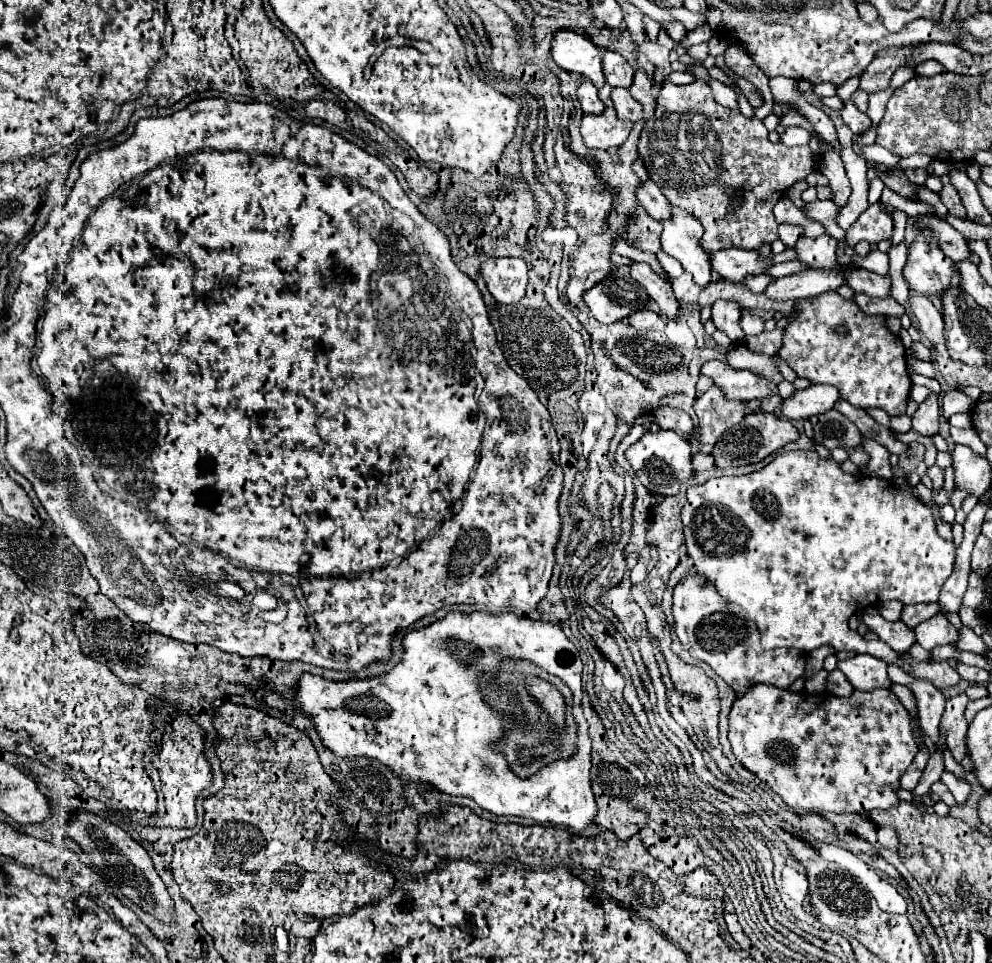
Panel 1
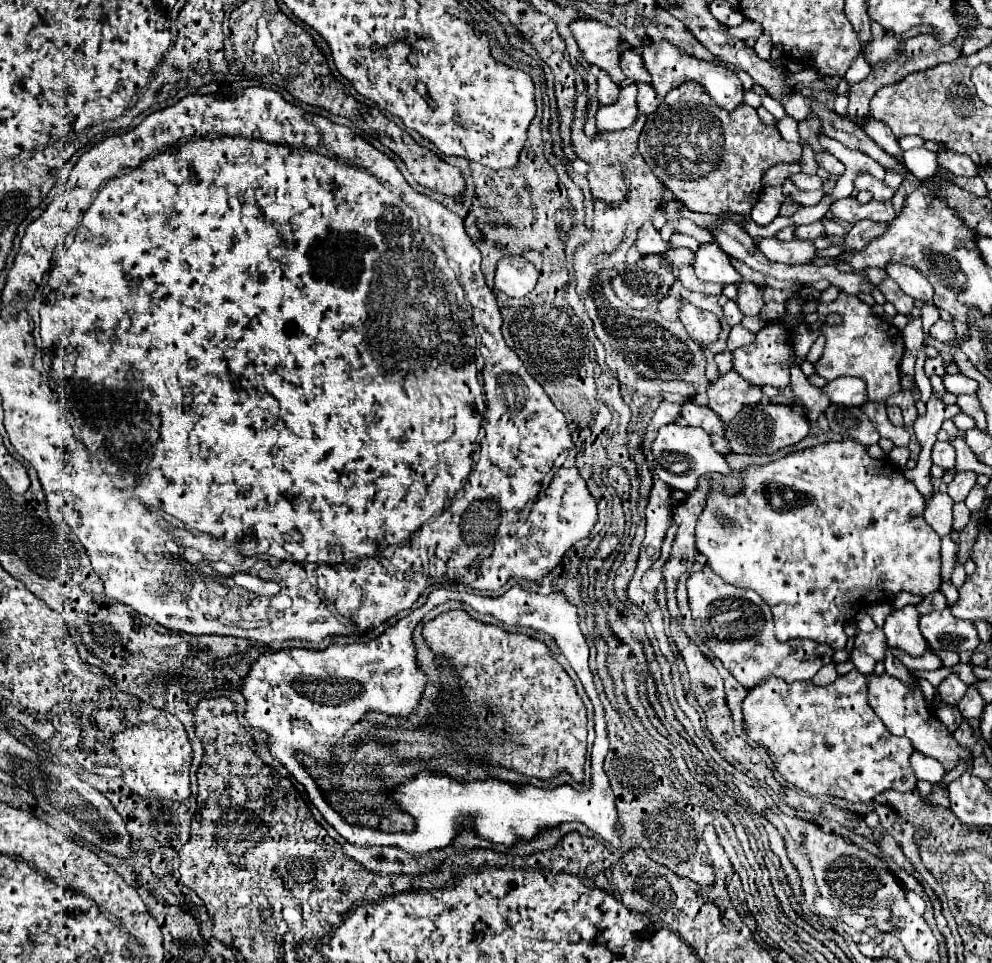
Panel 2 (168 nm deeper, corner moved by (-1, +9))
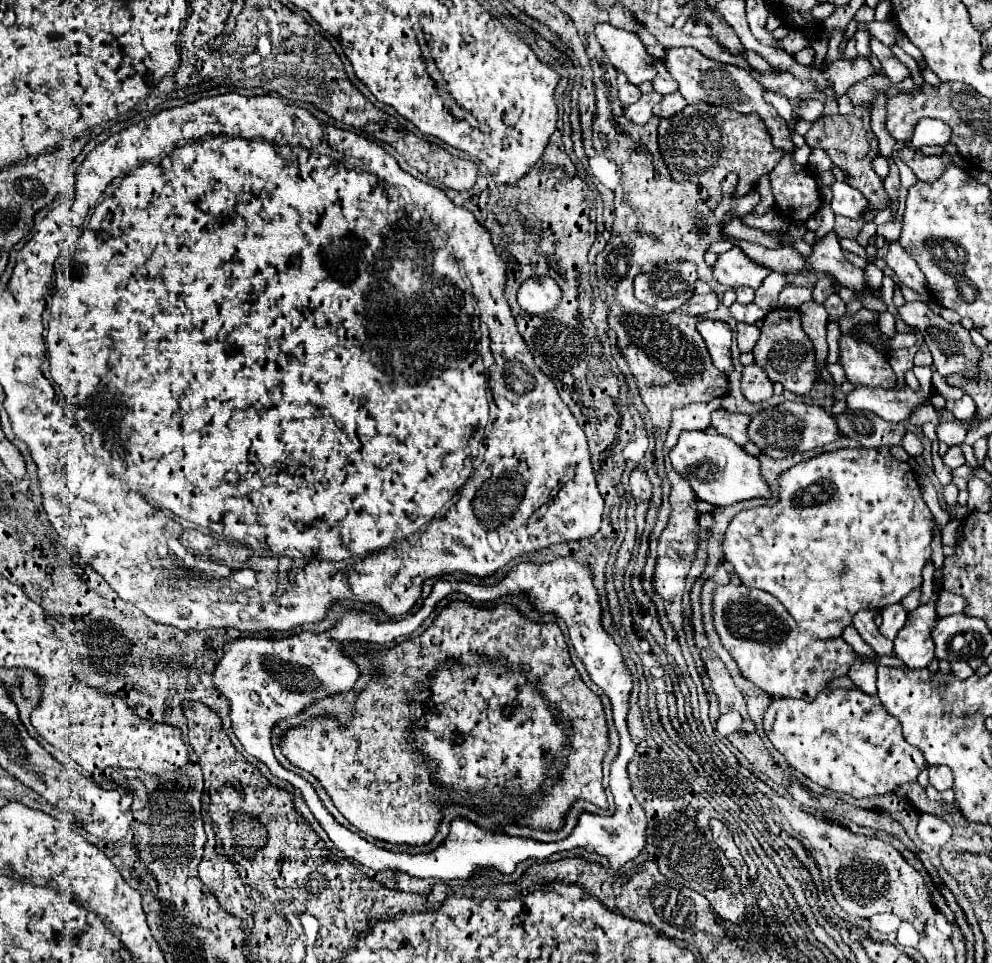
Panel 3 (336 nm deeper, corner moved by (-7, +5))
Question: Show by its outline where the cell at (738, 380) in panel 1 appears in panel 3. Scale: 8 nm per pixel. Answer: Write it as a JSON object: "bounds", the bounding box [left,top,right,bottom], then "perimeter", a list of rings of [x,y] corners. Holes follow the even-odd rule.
{"bounds":[753,308,819,396],"perimeter":[[[775,308],[771,310],[761,328],[761,336],[753,348],[755,362],[761,366],[771,382],[781,382],[785,390],[795,392],[799,396],[807,394],[813,384],[819,382],[817,376],[817,362],[815,362],[815,348],[809,336],[801,328],[801,314],[795,308]]]}

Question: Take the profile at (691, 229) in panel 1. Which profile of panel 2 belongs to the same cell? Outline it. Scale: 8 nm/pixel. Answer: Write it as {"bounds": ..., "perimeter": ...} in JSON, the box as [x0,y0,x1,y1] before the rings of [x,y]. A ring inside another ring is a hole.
{"bounds":[693,244,741,284],"perimeter":[[[701,244],[699,250],[695,250],[695,262],[693,262],[695,274],[701,280],[707,282],[719,282],[719,284],[737,284],[741,276],[735,272],[735,268],[729,262],[729,256],[711,244]]]}

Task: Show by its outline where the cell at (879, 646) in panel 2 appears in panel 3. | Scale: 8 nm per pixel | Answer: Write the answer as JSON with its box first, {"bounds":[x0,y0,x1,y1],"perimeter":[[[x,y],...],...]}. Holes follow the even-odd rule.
{"bounds":[879,602,909,640],"perimeter":[[[901,602],[887,606],[885,610],[881,610],[883,624],[879,626],[879,632],[883,632],[889,640],[893,640],[893,638],[897,636],[897,632],[901,630],[901,626],[905,624],[907,614],[909,614],[909,612],[903,608],[903,604],[901,604]]]}

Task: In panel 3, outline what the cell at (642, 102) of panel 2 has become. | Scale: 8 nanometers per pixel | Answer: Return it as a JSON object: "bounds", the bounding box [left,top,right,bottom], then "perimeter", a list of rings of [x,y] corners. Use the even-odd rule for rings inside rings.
{"bounds":[653,92,687,118],"perimeter":[[[679,92],[663,96],[663,100],[653,108],[653,114],[659,118],[673,118],[677,112],[681,112],[687,106],[685,98],[681,98]]]}

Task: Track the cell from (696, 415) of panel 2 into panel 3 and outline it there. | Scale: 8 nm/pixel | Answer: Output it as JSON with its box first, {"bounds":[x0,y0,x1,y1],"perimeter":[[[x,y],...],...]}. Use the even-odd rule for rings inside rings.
{"bounds":[713,410,751,446],"perimeter":[[[719,410],[717,414],[713,414],[713,428],[719,434],[729,436],[739,446],[745,446],[751,442],[749,434],[747,434],[749,422],[751,422],[751,416],[747,416],[747,414],[733,414],[727,410]]]}

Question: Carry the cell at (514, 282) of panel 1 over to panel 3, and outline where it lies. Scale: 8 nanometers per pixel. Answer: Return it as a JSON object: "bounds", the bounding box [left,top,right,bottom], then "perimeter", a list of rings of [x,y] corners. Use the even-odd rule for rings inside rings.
{"bounds":[519,278,563,316],"perimeter":[[[529,278],[519,290],[519,306],[533,316],[553,312],[561,298],[563,292],[553,278]]]}

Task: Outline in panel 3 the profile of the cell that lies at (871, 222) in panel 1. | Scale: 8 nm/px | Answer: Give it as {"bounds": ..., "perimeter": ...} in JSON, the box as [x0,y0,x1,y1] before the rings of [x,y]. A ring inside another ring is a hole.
{"bounds":[831,182,865,220],"perimeter":[[[835,182],[831,184],[833,200],[831,200],[831,210],[839,216],[847,216],[853,220],[861,220],[861,214],[865,212],[865,196],[859,190],[853,190],[845,182]]]}

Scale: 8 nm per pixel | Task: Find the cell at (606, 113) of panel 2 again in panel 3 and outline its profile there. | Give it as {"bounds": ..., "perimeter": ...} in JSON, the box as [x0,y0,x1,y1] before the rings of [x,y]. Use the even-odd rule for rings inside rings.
{"bounds":[625,92,661,124],"perimeter":[[[651,92],[651,94],[643,94],[639,98],[639,102],[635,102],[633,106],[625,108],[625,116],[635,122],[635,124],[647,124],[653,118],[653,106],[661,102],[661,94],[659,92]]]}

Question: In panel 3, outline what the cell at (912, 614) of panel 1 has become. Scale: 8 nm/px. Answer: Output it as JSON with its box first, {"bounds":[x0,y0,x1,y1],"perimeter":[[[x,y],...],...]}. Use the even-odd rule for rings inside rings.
{"bounds":[937,590,967,616],"perimeter":[[[941,590],[941,598],[937,602],[937,614],[939,616],[951,616],[963,612],[967,606],[967,600],[959,594],[951,594],[947,590]]]}

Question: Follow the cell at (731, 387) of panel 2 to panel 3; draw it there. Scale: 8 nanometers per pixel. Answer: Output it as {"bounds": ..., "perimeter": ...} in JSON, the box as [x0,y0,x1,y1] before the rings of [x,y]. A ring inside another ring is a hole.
{"bounds":[741,364,773,402],"perimeter":[[[749,364],[743,370],[741,390],[749,402],[761,402],[773,396],[773,382],[757,364]]]}

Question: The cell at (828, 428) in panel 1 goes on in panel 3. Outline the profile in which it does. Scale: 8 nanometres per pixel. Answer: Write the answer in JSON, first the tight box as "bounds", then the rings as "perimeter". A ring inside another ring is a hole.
{"bounds":[837,410,907,448],"perimeter":[[[847,410],[845,414],[837,416],[843,436],[857,440],[865,448],[879,448],[879,446],[901,446],[901,440],[907,432],[905,424],[885,422],[873,412],[863,410]]]}

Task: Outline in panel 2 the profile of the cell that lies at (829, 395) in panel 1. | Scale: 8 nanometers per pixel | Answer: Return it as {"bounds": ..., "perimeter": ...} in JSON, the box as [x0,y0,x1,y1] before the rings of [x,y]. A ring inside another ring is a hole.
{"bounds":[821,378,867,406],"perimeter":[[[837,378],[827,382],[821,390],[829,396],[831,404],[861,406],[863,402],[867,402],[867,392],[861,378]]]}

